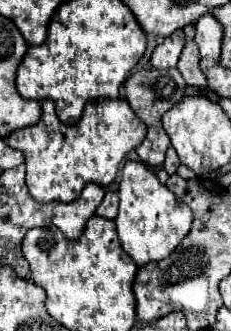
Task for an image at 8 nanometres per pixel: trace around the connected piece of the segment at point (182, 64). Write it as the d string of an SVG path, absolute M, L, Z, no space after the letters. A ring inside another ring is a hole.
M194 24L187 25L184 28L184 34L186 43L177 68L179 68L179 72L183 74L183 78L185 78L187 84L199 86L199 88L203 88L203 90L209 90L209 86L207 86L207 82L205 82L205 76L203 76L201 70L199 70L199 49L193 40L195 36Z

